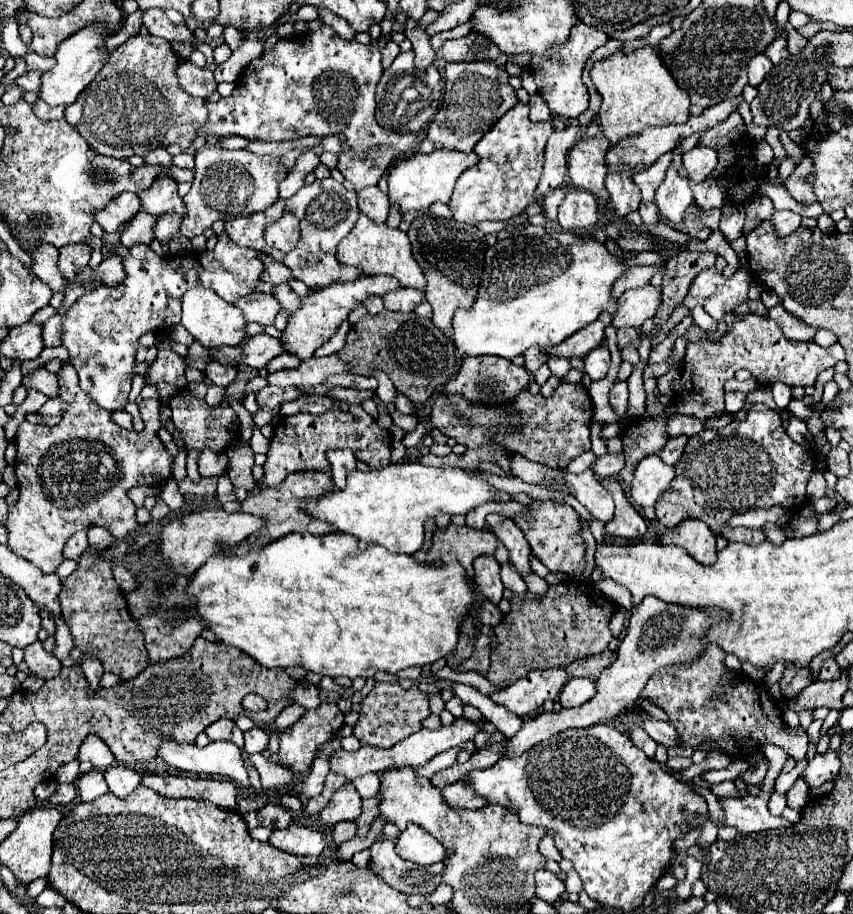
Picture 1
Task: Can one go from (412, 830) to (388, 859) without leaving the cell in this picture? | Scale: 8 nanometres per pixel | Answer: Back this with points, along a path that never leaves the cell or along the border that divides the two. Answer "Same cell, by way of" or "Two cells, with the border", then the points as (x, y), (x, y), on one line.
Two cells, with the border (395, 841), (395, 851), (404, 860), (422, 866), (443, 862)

